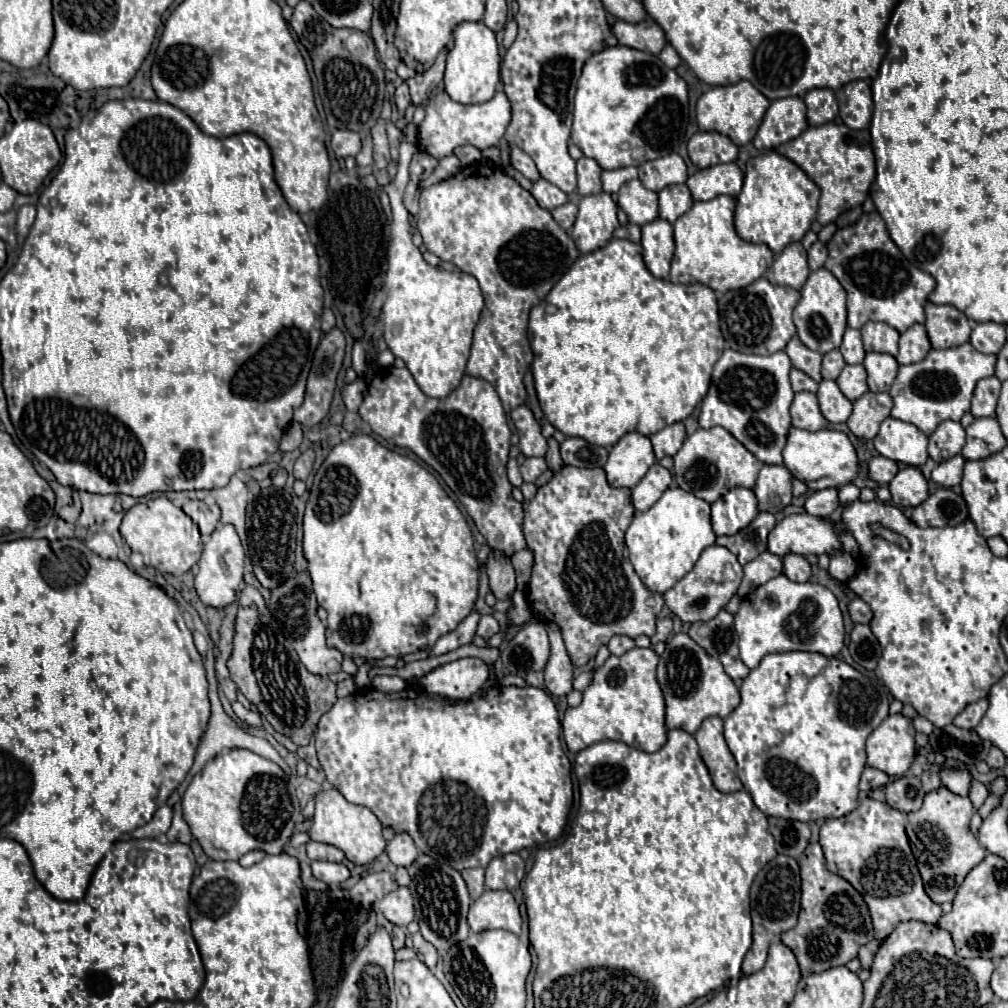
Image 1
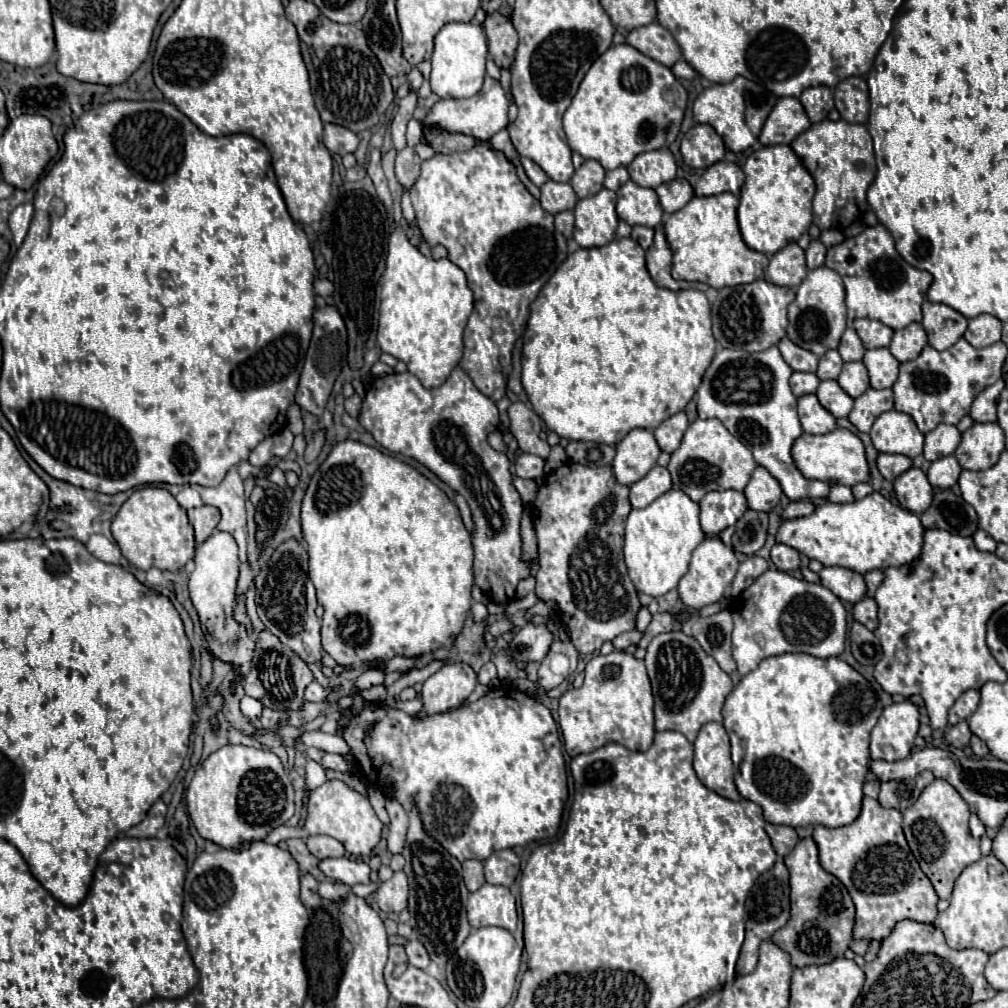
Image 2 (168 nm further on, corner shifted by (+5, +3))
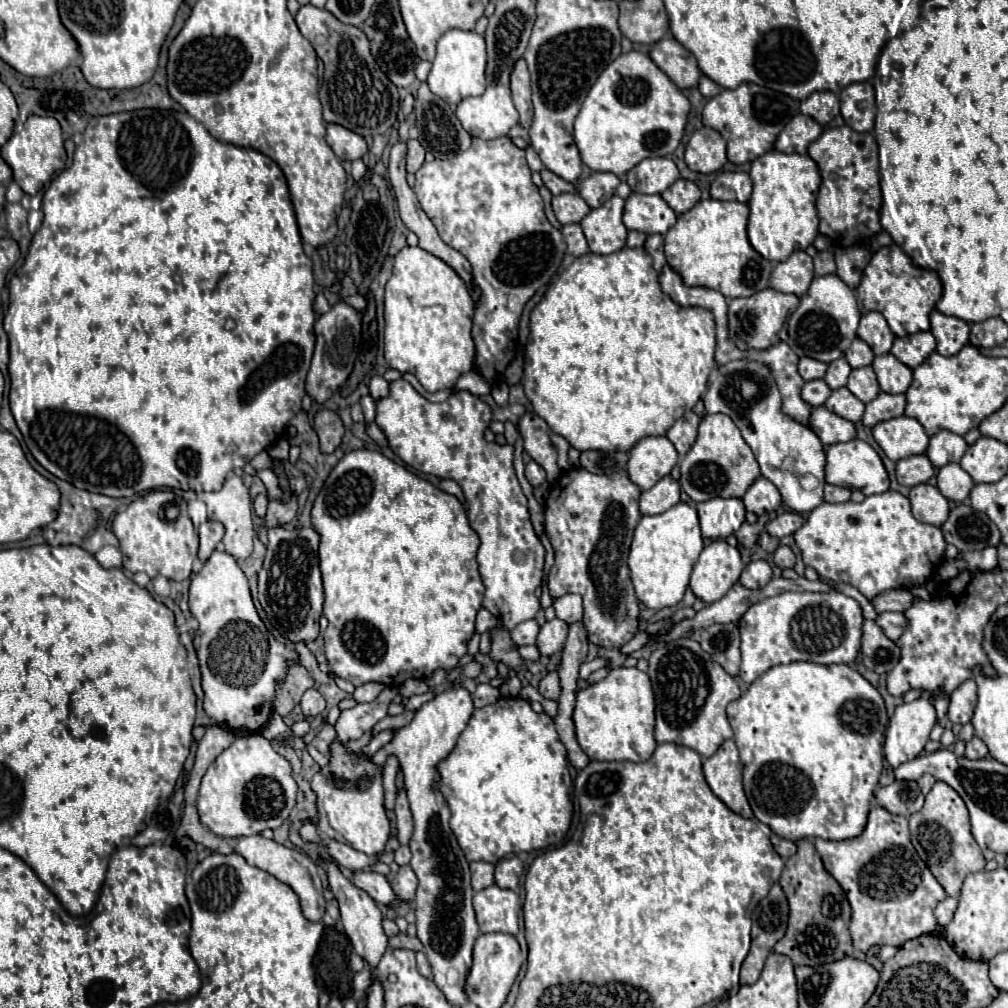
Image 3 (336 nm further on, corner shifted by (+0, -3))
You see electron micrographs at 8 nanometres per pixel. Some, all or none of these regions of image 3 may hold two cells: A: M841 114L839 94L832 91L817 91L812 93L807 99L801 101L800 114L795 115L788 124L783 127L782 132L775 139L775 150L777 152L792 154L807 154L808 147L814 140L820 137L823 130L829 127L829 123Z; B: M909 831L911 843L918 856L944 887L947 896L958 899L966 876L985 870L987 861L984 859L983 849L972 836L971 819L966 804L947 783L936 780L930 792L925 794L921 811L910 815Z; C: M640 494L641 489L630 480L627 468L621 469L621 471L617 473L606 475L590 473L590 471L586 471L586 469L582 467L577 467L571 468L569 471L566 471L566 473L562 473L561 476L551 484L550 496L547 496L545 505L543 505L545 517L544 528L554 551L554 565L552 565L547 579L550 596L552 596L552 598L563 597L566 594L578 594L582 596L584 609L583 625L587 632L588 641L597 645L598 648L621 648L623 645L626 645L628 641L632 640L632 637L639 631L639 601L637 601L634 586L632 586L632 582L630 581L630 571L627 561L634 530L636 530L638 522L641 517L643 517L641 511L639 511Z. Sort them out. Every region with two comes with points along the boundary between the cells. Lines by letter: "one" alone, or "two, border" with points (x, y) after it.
A: two, border (800, 113), (809, 115), (823, 129)
B: one
C: one

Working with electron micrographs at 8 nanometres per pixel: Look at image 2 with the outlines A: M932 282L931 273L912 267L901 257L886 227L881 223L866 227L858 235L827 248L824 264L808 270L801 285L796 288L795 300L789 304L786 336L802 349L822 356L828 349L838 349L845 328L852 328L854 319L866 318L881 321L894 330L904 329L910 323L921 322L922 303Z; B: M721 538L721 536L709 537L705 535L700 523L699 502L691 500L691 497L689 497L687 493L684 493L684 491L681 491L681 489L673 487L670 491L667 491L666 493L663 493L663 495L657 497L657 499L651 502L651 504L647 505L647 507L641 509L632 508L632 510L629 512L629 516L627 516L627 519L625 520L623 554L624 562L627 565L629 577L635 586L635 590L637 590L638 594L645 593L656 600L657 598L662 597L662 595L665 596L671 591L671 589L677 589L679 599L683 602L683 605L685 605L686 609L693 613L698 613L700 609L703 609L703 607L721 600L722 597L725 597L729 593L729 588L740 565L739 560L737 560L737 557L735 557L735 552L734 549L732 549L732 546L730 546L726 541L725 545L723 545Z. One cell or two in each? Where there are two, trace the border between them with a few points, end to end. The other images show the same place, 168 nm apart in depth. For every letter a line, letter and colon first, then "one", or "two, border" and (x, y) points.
A: two, border (823, 264), (832, 268), (839, 275), (843, 283), (846, 308), (845, 323), (847, 326)
B: two, border (706, 536), (692, 551), (688, 562), (688, 569), (678, 581), (676, 588)

